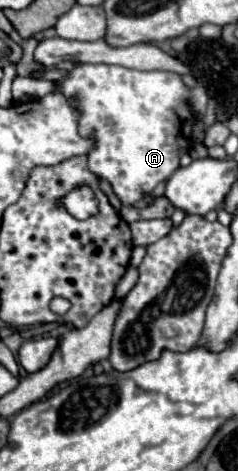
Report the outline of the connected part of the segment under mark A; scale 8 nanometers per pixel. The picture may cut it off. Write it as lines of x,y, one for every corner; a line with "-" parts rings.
79,63
61,81
59,91
73,109
79,111
79,135
95,141
95,147
87,153
89,171
99,179
111,183
113,193
123,205
137,203
145,193
151,193
159,183
167,181
173,171
179,169
181,155
189,153
191,133
195,125
191,89
183,83
181,75
171,71
139,71
121,65
87,65

